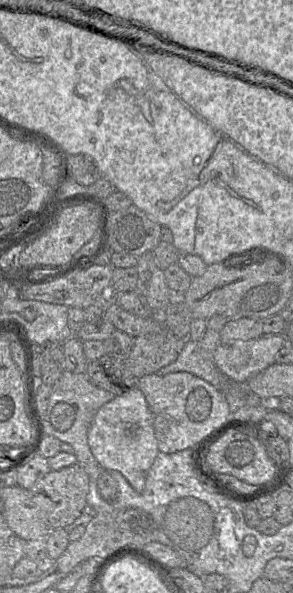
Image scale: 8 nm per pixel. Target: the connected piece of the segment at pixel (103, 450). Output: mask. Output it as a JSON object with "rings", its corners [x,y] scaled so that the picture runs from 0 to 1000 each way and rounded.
{"rings":[[[468,651],[392,668],[334,690],[300,727],[300,749],[352,793],[410,796],[464,830],[488,830],[502,798],[543,757],[519,696],[491,664]]]}

